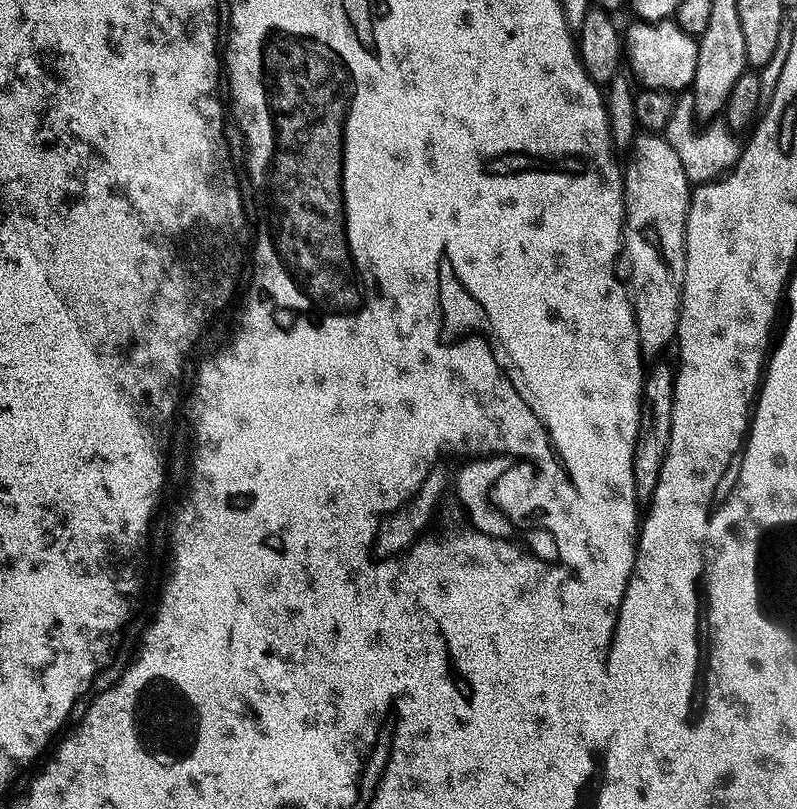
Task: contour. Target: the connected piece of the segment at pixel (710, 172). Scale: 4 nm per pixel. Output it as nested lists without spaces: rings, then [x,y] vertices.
[[[691,94],[677,95],[675,101],[676,105],[666,129],[666,138],[670,146],[674,146],[674,154],[678,154],[678,162],[682,162],[682,170],[686,170],[689,182],[693,185],[707,184],[735,168],[742,151],[741,141],[736,141],[737,133],[723,122],[708,122],[701,126]]]

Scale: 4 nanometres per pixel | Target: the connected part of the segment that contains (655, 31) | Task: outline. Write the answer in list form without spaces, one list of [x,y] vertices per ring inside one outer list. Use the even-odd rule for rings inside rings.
[[[660,20],[657,24],[632,22],[628,33],[623,33],[622,41],[627,71],[637,85],[673,94],[691,85],[694,66],[698,66],[698,40],[683,32],[672,20]]]

